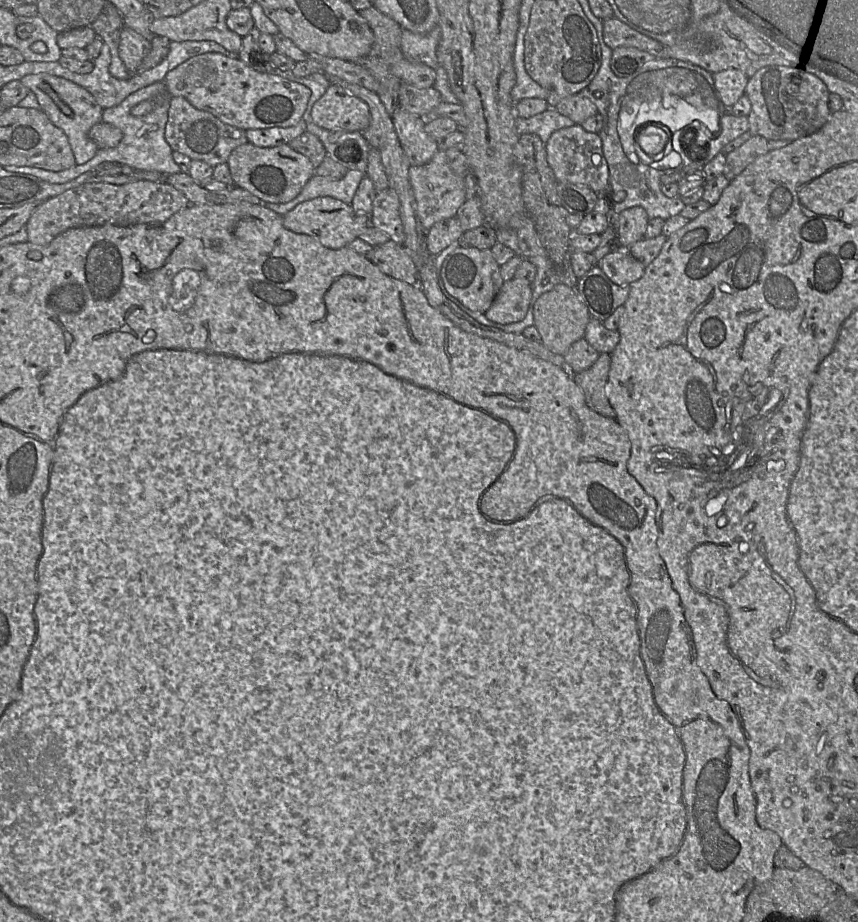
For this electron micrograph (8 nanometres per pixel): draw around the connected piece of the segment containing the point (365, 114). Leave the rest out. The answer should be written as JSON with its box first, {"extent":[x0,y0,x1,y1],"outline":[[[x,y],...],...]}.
{"extent":[311,84,371,132],"outline":[[[331,84],[314,103],[311,118],[330,132],[365,132],[371,123],[367,103],[337,84]]]}

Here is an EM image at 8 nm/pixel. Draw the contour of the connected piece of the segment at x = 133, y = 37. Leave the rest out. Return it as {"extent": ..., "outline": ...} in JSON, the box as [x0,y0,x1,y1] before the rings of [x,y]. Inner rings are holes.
{"extent":[118,27,151,74],"outline":[[[123,27],[118,46],[119,56],[126,69],[136,74],[138,66],[151,50],[151,42],[134,30]]]}

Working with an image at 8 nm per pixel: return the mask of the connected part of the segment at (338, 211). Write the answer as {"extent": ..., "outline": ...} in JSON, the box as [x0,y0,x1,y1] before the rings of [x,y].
{"extent":[282,196,371,249],"outline":[[[327,196],[317,197],[298,204],[283,215],[282,220],[286,229],[297,234],[309,235],[329,249],[349,246],[371,224],[369,215],[358,214],[350,204]]]}

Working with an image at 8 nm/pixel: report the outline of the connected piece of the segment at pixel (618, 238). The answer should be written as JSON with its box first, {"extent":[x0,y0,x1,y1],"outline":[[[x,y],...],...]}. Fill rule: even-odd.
{"extent":[593,206,648,263],"outline":[[[639,206],[623,210],[615,217],[615,227],[609,226],[600,236],[600,244],[593,251],[595,263],[615,249],[627,250],[644,238],[648,223],[646,211]]]}

